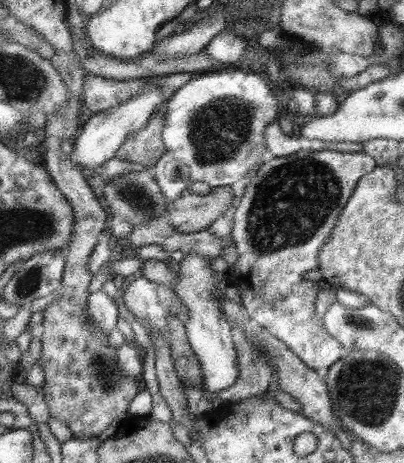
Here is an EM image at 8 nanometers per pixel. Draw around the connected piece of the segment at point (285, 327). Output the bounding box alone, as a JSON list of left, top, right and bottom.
[225,150,376,371]

